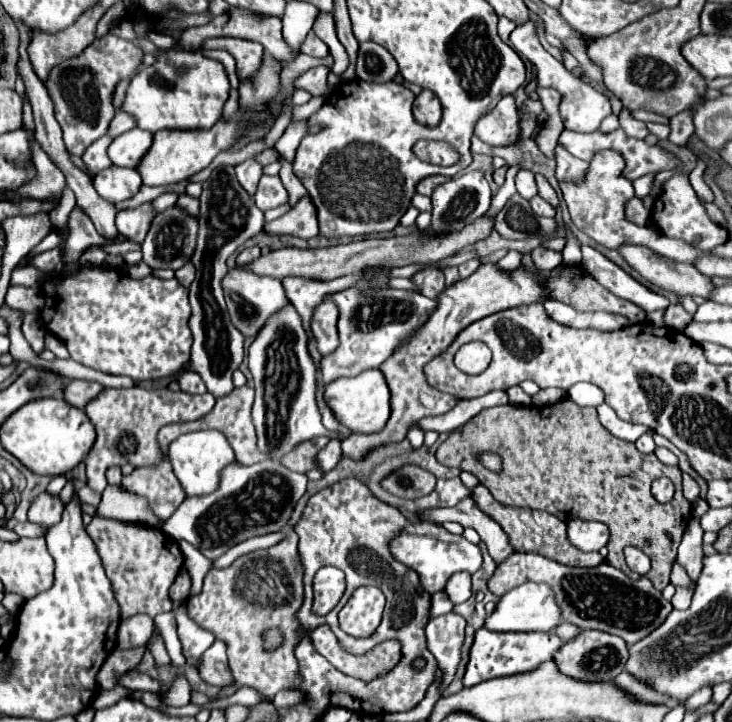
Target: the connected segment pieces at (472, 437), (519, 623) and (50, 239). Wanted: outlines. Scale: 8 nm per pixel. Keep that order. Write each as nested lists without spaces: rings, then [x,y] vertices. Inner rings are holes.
[[[564,397],[558,403],[550,405],[500,405],[484,409],[480,415],[470,419],[462,431],[452,431],[450,437],[438,447],[436,459],[442,465],[458,467],[462,471],[474,473],[484,487],[492,493],[492,497],[502,505],[512,507],[528,507],[538,511],[548,511],[559,519],[572,521],[572,519],[584,519],[584,521],[600,521],[606,523],[610,529],[610,541],[608,541],[608,557],[606,561],[624,571],[628,577],[638,579],[636,573],[632,573],[624,561],[624,547],[632,545],[644,551],[650,561],[652,569],[646,573],[646,577],[654,583],[658,591],[662,591],[670,583],[670,561],[676,559],[676,549],[680,545],[682,533],[690,519],[690,503],[682,497],[680,491],[680,479],[682,473],[678,467],[664,465],[656,459],[656,455],[644,455],[636,449],[634,443],[614,437],[606,431],[606,427],[598,421],[598,413],[594,407],[578,407],[572,399]],[[482,453],[496,453],[502,459],[502,471],[490,471],[482,465],[480,455]],[[656,477],[668,477],[672,479],[676,493],[670,503],[658,503],[650,495],[650,483]]]
[[[522,583],[520,587],[514,587],[498,601],[492,615],[486,617],[484,627],[490,631],[550,631],[558,625],[558,621],[560,613],[558,605],[554,605],[554,593],[550,593],[550,587],[538,583]]]
[[[52,231],[50,235],[46,235],[46,237],[32,249],[29,255],[36,255],[46,251],[46,249],[52,249],[52,247],[62,247],[64,243],[66,243],[66,237],[60,235],[60,233],[56,233],[56,231]]]

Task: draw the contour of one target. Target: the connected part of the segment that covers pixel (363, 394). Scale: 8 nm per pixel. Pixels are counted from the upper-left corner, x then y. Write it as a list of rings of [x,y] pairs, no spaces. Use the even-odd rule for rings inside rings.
[[[370,369],[356,377],[340,377],[324,387],[324,401],[332,409],[340,425],[348,427],[352,433],[378,433],[384,429],[390,417],[390,389],[384,375],[378,369]]]

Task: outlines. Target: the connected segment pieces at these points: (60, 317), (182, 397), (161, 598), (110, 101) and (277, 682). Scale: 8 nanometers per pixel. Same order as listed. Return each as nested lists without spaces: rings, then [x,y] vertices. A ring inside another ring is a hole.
[[[80,267],[74,275],[70,277],[60,277],[60,279],[50,279],[42,285],[42,291],[46,293],[46,305],[42,309],[42,321],[46,325],[46,329],[50,329],[56,337],[60,337],[66,345],[66,349],[70,351],[70,357],[86,367],[92,367],[96,371],[102,373],[110,373],[110,375],[126,375],[132,377],[136,381],[142,379],[160,379],[166,375],[176,373],[188,359],[190,359],[190,345],[192,345],[192,333],[188,327],[188,319],[190,319],[190,301],[188,301],[188,289],[178,281],[178,279],[160,279],[160,277],[144,277],[144,279],[132,279],[126,273],[118,273],[114,269],[108,267]]]
[[[104,387],[88,405],[86,415],[92,421],[96,429],[96,441],[86,457],[86,475],[88,475],[88,487],[96,493],[104,491],[104,473],[112,465],[126,465],[132,463],[138,465],[150,465],[158,463],[162,459],[162,453],[158,453],[156,445],[156,433],[160,427],[170,423],[184,423],[184,421],[196,421],[198,417],[204,417],[212,407],[216,399],[212,393],[204,395],[190,395],[190,393],[174,393],[170,389],[114,389]]]
[[[94,515],[86,531],[96,543],[104,563],[104,571],[112,581],[112,589],[120,605],[122,619],[138,613],[156,617],[160,613],[172,611],[172,599],[168,595],[168,589],[184,565],[184,555],[172,537],[168,537],[158,527],[134,521],[106,519],[100,515]]]
[[[112,33],[90,43],[80,55],[70,57],[54,65],[46,79],[48,95],[54,103],[56,121],[62,125],[64,143],[68,153],[82,155],[90,143],[102,137],[116,113],[114,109],[114,91],[122,79],[130,79],[142,65],[144,51]]]
[[[288,529],[286,539],[282,539],[274,547],[252,551],[252,553],[248,553],[248,557],[236,559],[226,569],[208,571],[208,575],[204,577],[204,589],[198,595],[192,595],[188,599],[188,617],[198,627],[214,633],[214,637],[218,641],[224,641],[228,647],[228,667],[230,667],[234,681],[232,681],[232,685],[222,687],[220,693],[216,695],[216,699],[226,699],[242,687],[252,687],[270,705],[272,699],[276,697],[276,693],[282,691],[286,685],[290,685],[290,681],[294,679],[294,675],[296,675],[294,649],[302,641],[302,635],[298,635],[298,633],[302,633],[302,629],[300,629],[300,621],[298,621],[296,613],[304,601],[304,567],[302,567],[296,545],[298,545],[298,537],[292,529]],[[266,627],[280,627],[284,633],[284,645],[276,651],[266,653],[264,661],[258,661],[258,631],[262,631]]]

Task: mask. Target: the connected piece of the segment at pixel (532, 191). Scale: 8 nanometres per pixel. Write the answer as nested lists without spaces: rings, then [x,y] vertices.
[[[520,169],[516,175],[516,189],[524,199],[532,199],[538,191],[536,191],[536,183],[534,183],[534,173],[528,169]]]

